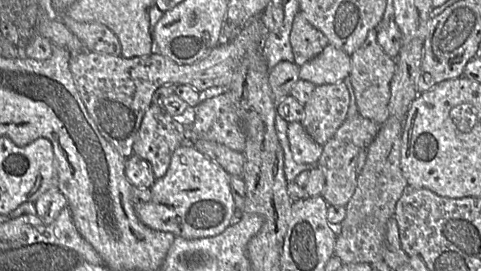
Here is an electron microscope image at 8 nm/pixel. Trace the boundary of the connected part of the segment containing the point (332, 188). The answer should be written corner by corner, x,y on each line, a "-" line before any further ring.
360,114
348,117
336,131
335,135
323,145
323,151
316,163
325,176
325,186
321,196
329,205
346,207
357,187
358,174
356,166
361,150
366,150
377,137
380,125

